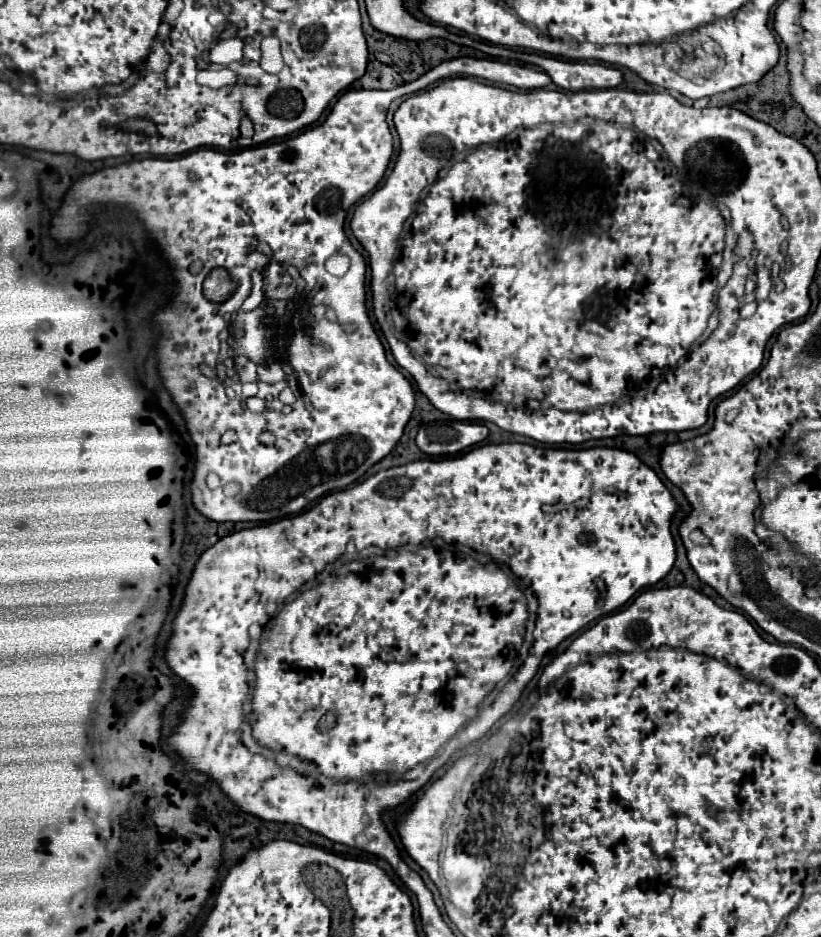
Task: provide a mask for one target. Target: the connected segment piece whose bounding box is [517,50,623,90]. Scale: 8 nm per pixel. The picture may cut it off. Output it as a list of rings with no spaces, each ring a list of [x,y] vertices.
[[[517,52],[519,62],[539,66],[549,78],[563,90],[601,90],[615,88],[623,78],[617,68],[603,64],[587,64],[587,62],[567,62],[559,58],[549,58],[541,54]]]

